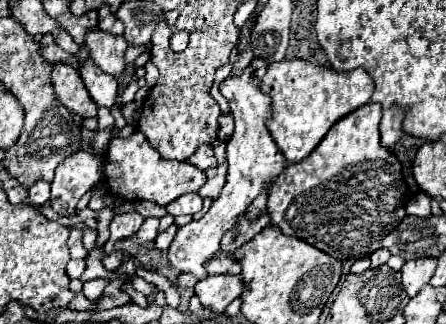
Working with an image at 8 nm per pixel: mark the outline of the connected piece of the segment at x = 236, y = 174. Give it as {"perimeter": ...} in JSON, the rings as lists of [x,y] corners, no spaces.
{"perimeter":[[[246,67],[238,73],[230,73],[220,83],[220,93],[228,99],[230,111],[234,117],[234,135],[228,139],[228,181],[220,193],[220,197],[212,203],[210,211],[200,219],[184,225],[178,229],[170,249],[168,249],[168,261],[170,267],[178,271],[190,271],[198,279],[206,277],[204,261],[214,257],[214,253],[220,249],[220,239],[226,231],[230,231],[236,225],[236,219],[248,209],[248,205],[266,189],[272,185],[272,181],[282,173],[284,169],[284,155],[278,151],[266,121],[272,117],[270,109],[270,97],[262,93],[262,83],[254,75],[252,67]]]}

